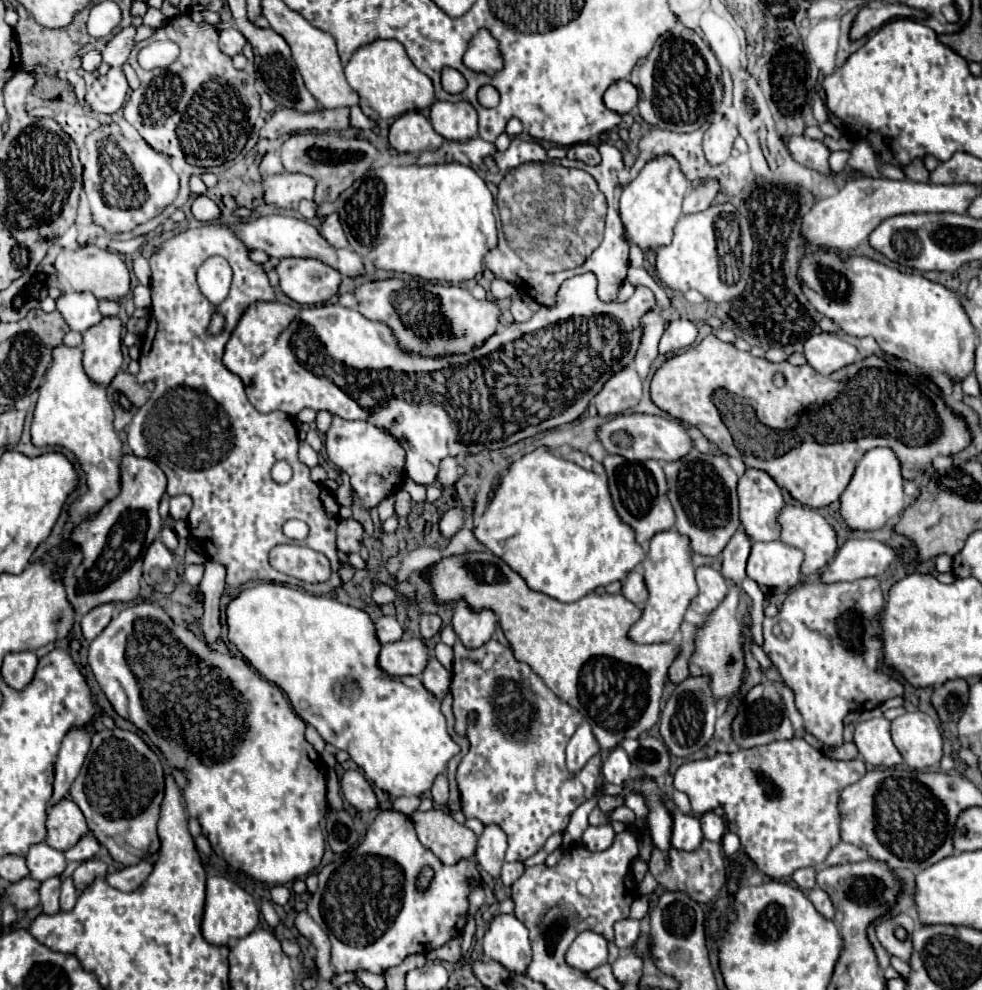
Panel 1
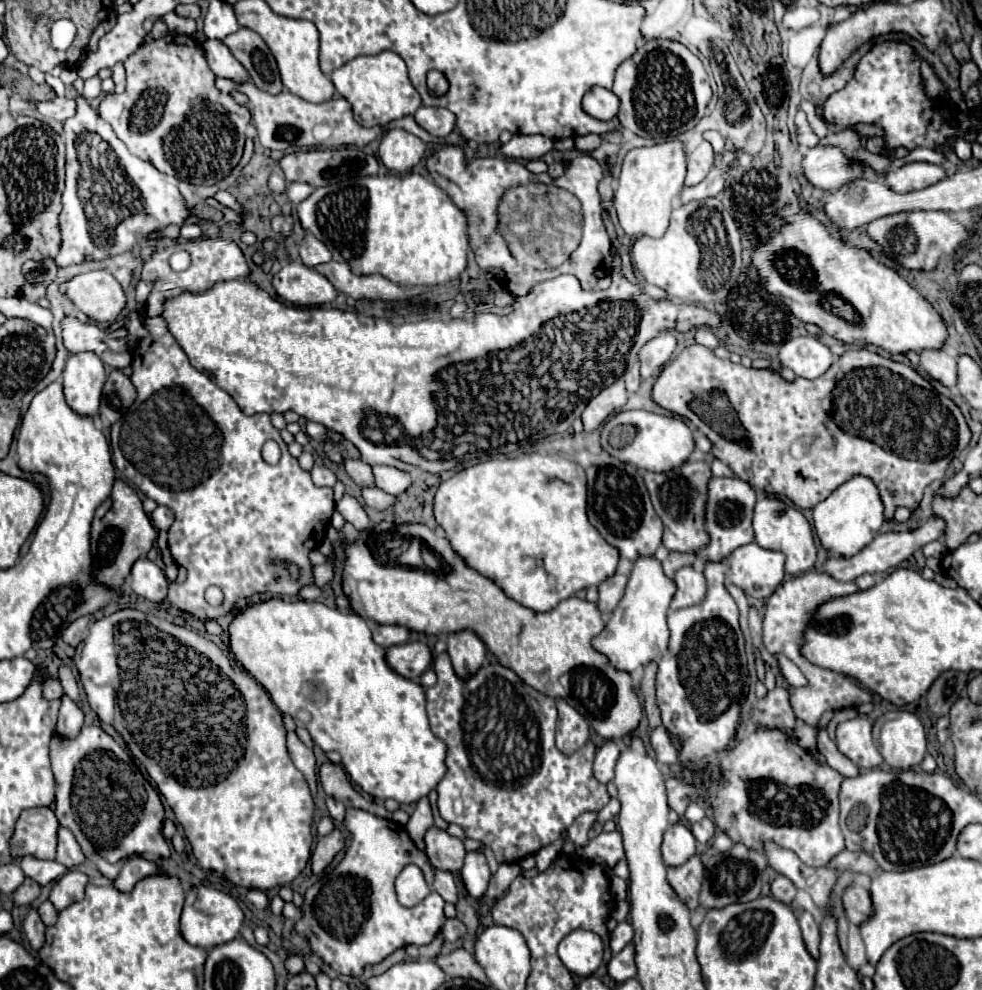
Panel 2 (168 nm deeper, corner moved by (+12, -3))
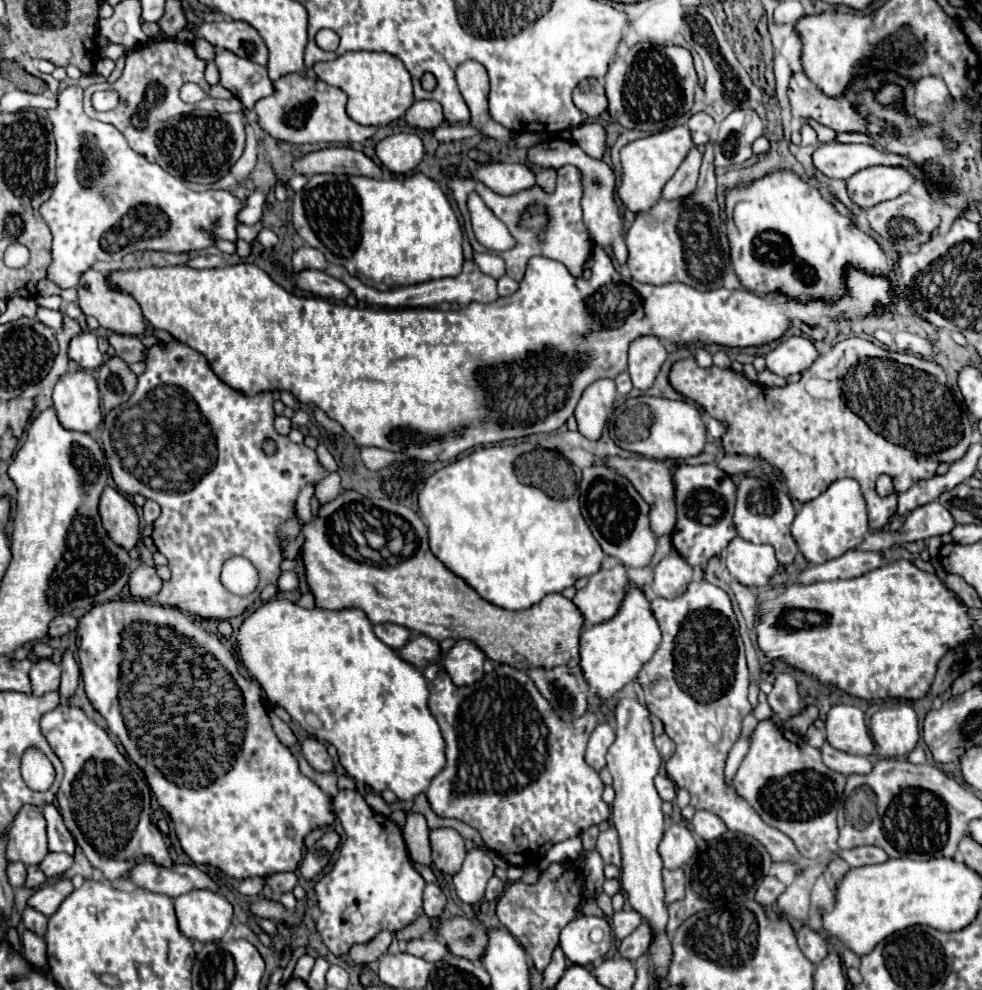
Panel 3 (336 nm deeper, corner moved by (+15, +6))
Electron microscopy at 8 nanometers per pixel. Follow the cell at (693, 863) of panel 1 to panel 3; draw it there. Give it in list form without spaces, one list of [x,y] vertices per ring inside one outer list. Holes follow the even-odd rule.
[[[664,870],[664,888],[666,888],[666,904],[672,904],[676,900],[684,898],[684,870]]]

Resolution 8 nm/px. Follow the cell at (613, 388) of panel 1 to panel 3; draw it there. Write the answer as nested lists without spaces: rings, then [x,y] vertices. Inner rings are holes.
[[[602,378],[590,384],[584,390],[574,412],[580,434],[584,434],[590,440],[598,440],[608,416],[612,414],[614,400],[616,400],[616,382],[612,378]]]

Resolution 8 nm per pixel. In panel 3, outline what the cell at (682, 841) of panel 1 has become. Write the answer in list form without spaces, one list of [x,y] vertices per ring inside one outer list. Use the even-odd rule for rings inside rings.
[[[684,824],[668,826],[658,846],[658,852],[664,860],[664,868],[674,870],[674,868],[684,866],[696,852],[696,842],[694,842],[692,832]]]

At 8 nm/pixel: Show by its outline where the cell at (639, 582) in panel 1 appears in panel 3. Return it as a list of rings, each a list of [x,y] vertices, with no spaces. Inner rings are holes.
[[[622,564],[610,570],[602,568],[590,576],[588,586],[578,590],[572,600],[584,614],[584,620],[586,620],[584,628],[610,620],[616,614],[624,598],[626,584],[628,584],[628,576]]]

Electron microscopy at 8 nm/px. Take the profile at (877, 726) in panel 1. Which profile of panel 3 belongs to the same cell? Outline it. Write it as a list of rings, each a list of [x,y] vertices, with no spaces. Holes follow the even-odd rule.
[[[832,706],[826,716],[826,740],[848,754],[872,756],[874,744],[868,734],[864,712],[856,706]]]

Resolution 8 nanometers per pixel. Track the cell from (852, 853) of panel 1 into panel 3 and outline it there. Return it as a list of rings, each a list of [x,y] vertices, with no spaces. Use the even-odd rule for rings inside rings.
[[[858,846],[852,850],[842,850],[842,852],[838,852],[838,856],[842,860],[846,860],[852,868],[860,868],[860,866],[868,866],[868,864],[880,864],[880,862],[888,860],[888,854],[878,846]]]

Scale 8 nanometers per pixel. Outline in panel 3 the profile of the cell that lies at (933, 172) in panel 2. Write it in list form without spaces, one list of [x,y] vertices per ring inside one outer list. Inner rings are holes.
[[[872,166],[848,180],[848,194],[858,206],[870,208],[908,192],[914,182],[916,176],[906,166]]]

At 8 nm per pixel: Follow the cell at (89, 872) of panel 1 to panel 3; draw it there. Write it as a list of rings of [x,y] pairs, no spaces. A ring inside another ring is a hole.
[[[58,878],[54,882],[44,884],[40,890],[36,890],[32,894],[32,898],[28,900],[28,906],[40,910],[46,916],[52,916],[58,910],[58,906],[62,904],[62,900],[72,894],[72,890],[74,890],[72,880]]]

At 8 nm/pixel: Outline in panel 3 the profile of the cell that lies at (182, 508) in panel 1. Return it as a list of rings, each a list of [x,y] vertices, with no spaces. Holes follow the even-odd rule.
[[[146,500],[146,504],[144,504],[144,520],[148,524],[152,524],[158,516],[160,516],[160,506],[154,500]]]

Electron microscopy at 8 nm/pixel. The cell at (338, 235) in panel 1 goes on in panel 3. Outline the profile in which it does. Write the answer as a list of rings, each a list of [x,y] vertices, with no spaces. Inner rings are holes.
[[[302,246],[302,248],[298,248],[298,250],[294,252],[292,264],[294,264],[294,272],[300,272],[300,270],[304,270],[304,268],[326,270],[328,260],[324,258],[324,254],[322,254],[318,248],[312,248],[312,246]]]

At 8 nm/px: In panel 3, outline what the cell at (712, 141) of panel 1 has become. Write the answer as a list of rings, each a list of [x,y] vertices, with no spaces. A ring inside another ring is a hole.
[[[692,146],[676,174],[666,182],[662,190],[662,198],[684,198],[690,196],[696,188],[696,180],[700,174],[700,164],[702,164],[702,152],[698,146]]]

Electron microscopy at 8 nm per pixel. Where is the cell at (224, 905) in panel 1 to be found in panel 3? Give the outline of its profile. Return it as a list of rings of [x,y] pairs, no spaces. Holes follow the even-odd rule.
[[[192,890],[174,900],[178,928],[190,940],[214,942],[222,940],[224,932],[232,924],[234,908],[218,892]]]

